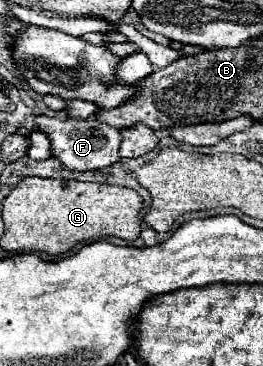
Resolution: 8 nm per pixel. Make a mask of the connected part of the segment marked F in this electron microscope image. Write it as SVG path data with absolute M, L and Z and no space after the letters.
M36 116L36 130L44 132L50 140L52 156L62 162L66 170L96 170L110 166L120 160L118 146L120 146L120 130L110 128L104 122L98 120L64 120L64 118L50 118L50 116Z

